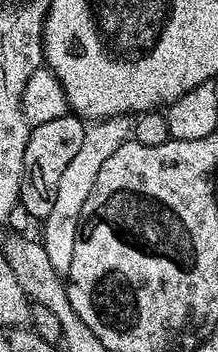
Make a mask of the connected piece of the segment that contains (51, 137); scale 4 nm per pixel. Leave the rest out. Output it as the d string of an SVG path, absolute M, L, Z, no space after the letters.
M69 112L58 116L58 120L46 120L46 124L38 124L29 129L26 156L22 164L22 184L18 206L33 220L42 220L50 216L62 172L66 169L66 164L74 160L78 148L82 148L85 125L85 119L77 118L75 114Z

